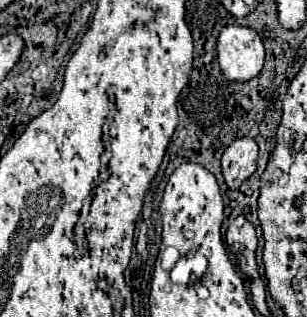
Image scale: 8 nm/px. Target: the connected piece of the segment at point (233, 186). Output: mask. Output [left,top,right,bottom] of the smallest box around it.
[221,139,257,190]

